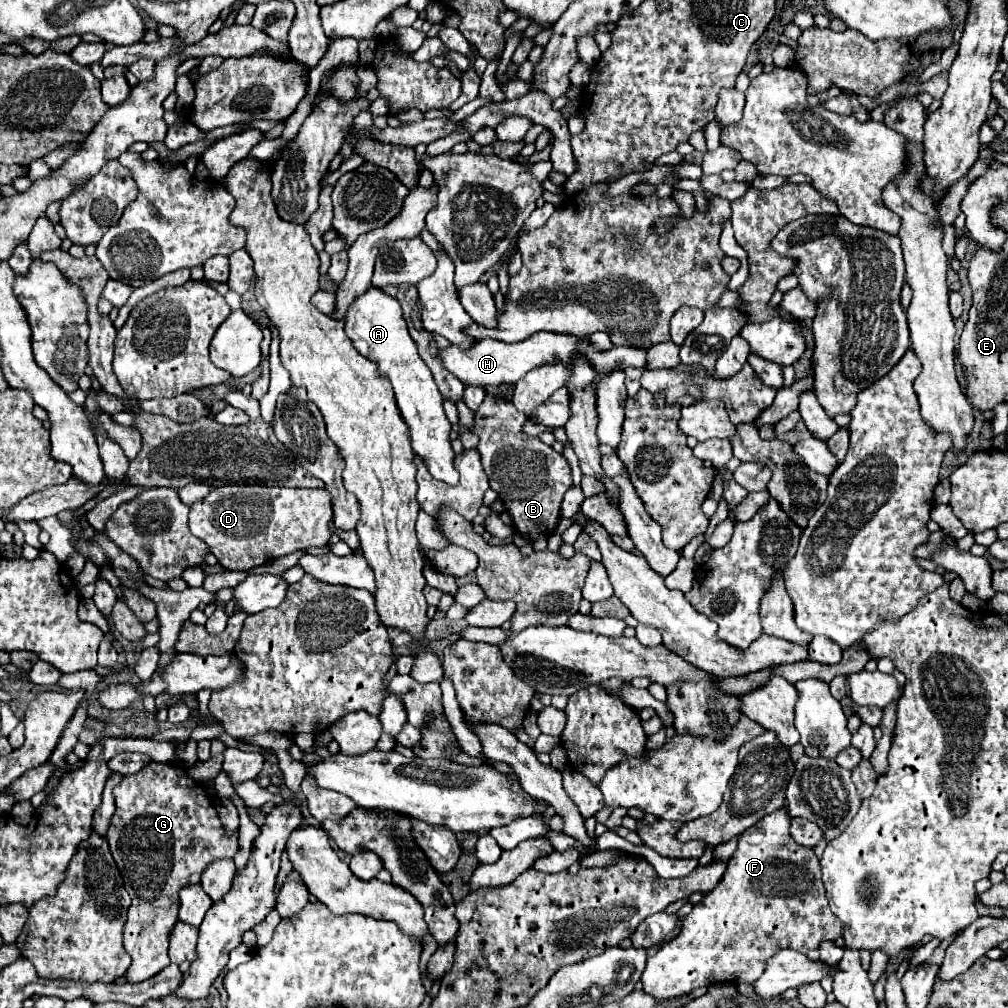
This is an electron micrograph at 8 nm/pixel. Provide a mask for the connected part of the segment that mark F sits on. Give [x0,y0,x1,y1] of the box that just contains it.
[641,808,843,998]

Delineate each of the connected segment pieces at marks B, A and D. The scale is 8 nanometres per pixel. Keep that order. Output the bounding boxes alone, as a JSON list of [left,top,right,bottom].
[[473,394,573,540],[345,288,459,486],[189,484,331,570]]

